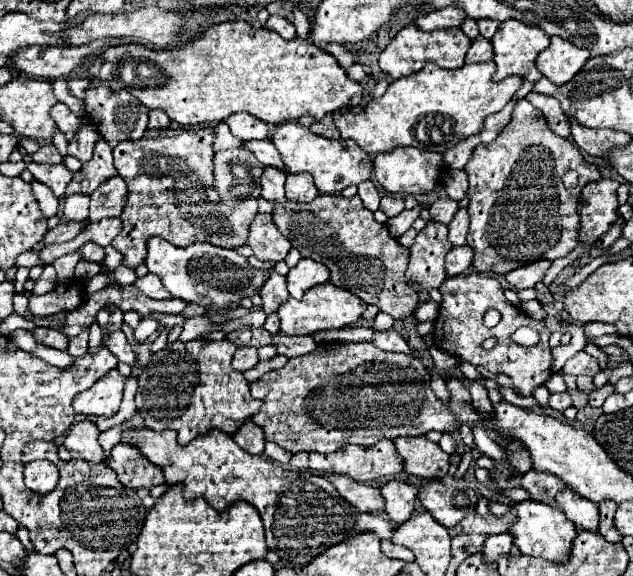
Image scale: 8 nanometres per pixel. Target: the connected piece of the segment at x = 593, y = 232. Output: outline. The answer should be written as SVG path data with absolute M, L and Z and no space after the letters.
M601 178L597 182L589 182L579 196L577 214L581 218L579 226L579 242L595 244L601 234L605 234L613 222L617 220L615 210L617 204L617 180Z

